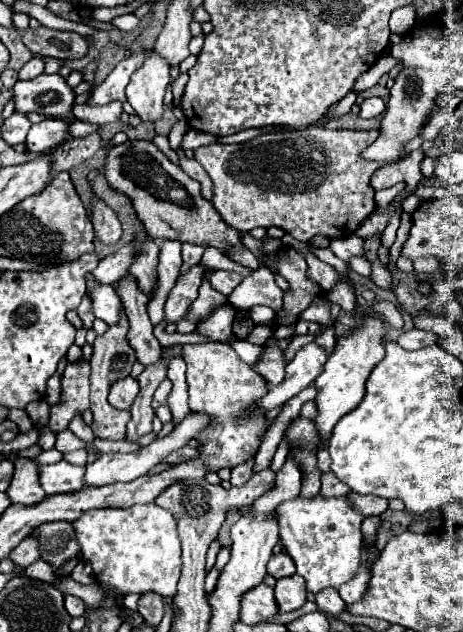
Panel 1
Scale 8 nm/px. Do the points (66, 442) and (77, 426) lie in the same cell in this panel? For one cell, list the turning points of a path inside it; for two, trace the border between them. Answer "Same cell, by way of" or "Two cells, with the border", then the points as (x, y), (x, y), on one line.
Two cells, with the border (68, 428), (79, 439), (81, 439), (81, 441), (85, 442), (85, 445), (87, 445), (85, 449)

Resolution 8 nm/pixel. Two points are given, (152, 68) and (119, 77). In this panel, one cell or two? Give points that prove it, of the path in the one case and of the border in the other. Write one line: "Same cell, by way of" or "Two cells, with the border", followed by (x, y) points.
Two cells, with the border (126, 100), (126, 86), (129, 84), (131, 75), (146, 61), (146, 58), (148, 57), (148, 50)

